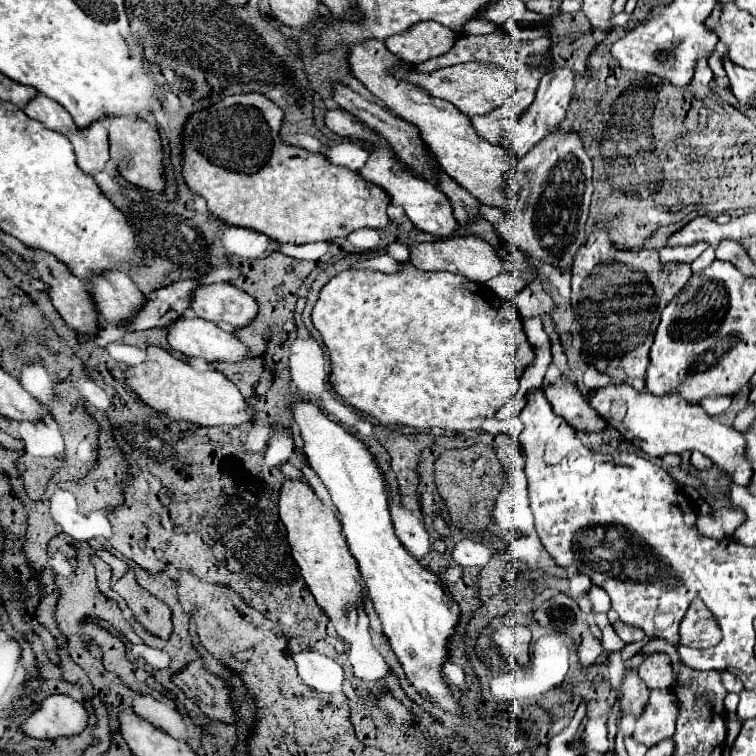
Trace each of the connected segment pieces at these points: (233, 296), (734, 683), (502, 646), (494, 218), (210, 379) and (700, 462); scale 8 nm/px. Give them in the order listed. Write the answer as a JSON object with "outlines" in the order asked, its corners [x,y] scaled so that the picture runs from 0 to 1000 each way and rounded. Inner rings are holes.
{"outlines":[[[[284,373],[271,376],[271,381],[261,381],[255,407],[250,410],[269,423],[300,426],[321,434],[332,421],[337,421],[340,399],[303,373]]],[[[959,886],[959,892],[954,892],[954,905],[959,907],[962,915],[972,915],[972,918],[978,918],[978,915],[983,913],[983,905],[980,905],[967,889],[962,889],[962,886]]],[[[665,828],[649,839],[649,847],[657,854],[665,878],[697,881],[702,876],[702,868],[700,868],[702,833],[700,831],[694,831],[694,828],[671,831],[671,828]]],[[[636,270],[635,272],[635,282],[652,298],[657,296],[657,294],[661,294],[667,288],[667,282],[663,276],[640,270]]],[[[194,458],[194,476],[189,481],[165,487],[165,508],[181,521],[187,534],[231,558],[250,558],[255,563],[282,566],[316,563],[332,553],[332,542],[327,540],[319,519],[290,489],[261,492],[250,487],[242,476],[229,474],[221,463],[208,458]]],[[[917,598],[914,601],[914,616],[922,622],[922,624],[933,624],[933,622],[940,622],[946,614],[933,603],[933,601],[927,601],[927,598]]]]}

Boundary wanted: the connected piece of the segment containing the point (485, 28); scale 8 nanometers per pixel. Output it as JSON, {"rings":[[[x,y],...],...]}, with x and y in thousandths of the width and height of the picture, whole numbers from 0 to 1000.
{"rings":[[[624,26],[618,29],[610,41],[611,46],[639,46],[647,45],[657,38],[657,34],[651,29],[639,26]]]}

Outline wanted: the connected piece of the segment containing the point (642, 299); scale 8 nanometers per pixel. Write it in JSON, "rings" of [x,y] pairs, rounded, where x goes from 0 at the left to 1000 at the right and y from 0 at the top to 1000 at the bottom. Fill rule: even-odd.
{"rings":[[[790,299],[758,344],[755,405],[761,413],[769,413],[763,426],[769,429],[766,444],[771,452],[771,468],[782,484],[803,495],[816,508],[837,500],[853,500],[858,487],[858,460],[874,421],[872,410],[880,410],[885,397],[906,381],[914,365],[911,349],[874,352],[869,325],[872,315],[861,315],[848,328],[819,331],[806,323],[803,310]]]}

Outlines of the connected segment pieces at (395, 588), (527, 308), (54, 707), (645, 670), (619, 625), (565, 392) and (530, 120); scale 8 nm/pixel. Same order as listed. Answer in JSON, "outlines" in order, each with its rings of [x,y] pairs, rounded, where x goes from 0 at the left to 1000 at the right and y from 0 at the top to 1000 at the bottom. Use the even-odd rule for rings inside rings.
{"outlines":[[[[388,529],[382,542],[388,563],[396,566],[396,577],[401,582],[406,616],[435,648],[435,656],[451,680],[462,730],[472,741],[475,757],[483,765],[485,788],[501,812],[507,836],[515,844],[517,860],[528,870],[538,899],[557,921],[578,929],[594,942],[604,942],[604,931],[591,913],[591,905],[583,899],[583,881],[591,873],[591,844],[599,839],[604,825],[607,802],[602,794],[591,794],[583,767],[567,751],[557,749],[557,743],[549,741],[522,709],[507,632],[485,590],[451,561],[433,553],[417,534]]],[[[694,381],[684,394],[681,394],[684,410],[689,418],[713,418],[716,413],[729,413],[731,410],[731,397],[729,392],[724,392],[721,386],[702,386],[700,381]]],[[[65,918],[60,926],[28,952],[25,966],[38,976],[75,976],[104,971],[112,963],[112,937],[86,918]]],[[[861,865],[848,881],[845,881],[848,899],[861,910],[885,910],[890,902],[890,889],[885,870],[880,865]]],[[[817,820],[813,825],[811,825],[811,832],[815,839],[829,852],[847,848],[853,841],[848,831],[841,831],[832,825],[827,825],[825,823],[821,823],[821,820]]],[[[739,497],[734,505],[718,513],[718,521],[737,545],[737,550],[742,550],[763,571],[782,574],[803,569],[803,558],[790,545],[784,545],[784,540],[774,532],[771,521],[753,500]]],[[[734,90],[731,95],[721,98],[713,108],[713,116],[710,116],[710,127],[705,132],[705,138],[697,143],[697,148],[687,156],[684,161],[684,169],[679,175],[671,175],[668,177],[668,185],[663,185],[660,193],[671,196],[681,212],[687,214],[710,188],[716,188],[724,177],[729,177],[739,161],[747,156],[747,148],[753,143],[753,135],[755,135],[755,119],[758,119],[758,108],[761,108],[761,101],[758,101],[758,93],[753,90]]]]}

